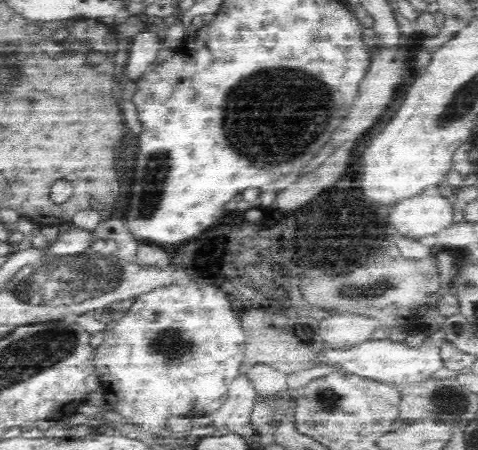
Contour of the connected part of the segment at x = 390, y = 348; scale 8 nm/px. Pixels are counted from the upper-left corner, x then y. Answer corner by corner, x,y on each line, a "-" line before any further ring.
442,331
427,337
418,348
408,346
404,341
390,341
390,339
376,339
360,343
351,348
335,348
323,345
316,353
313,367
336,367
350,375
358,375
364,379
376,379
380,383
414,383
427,379
429,375
444,367
440,350
444,345

